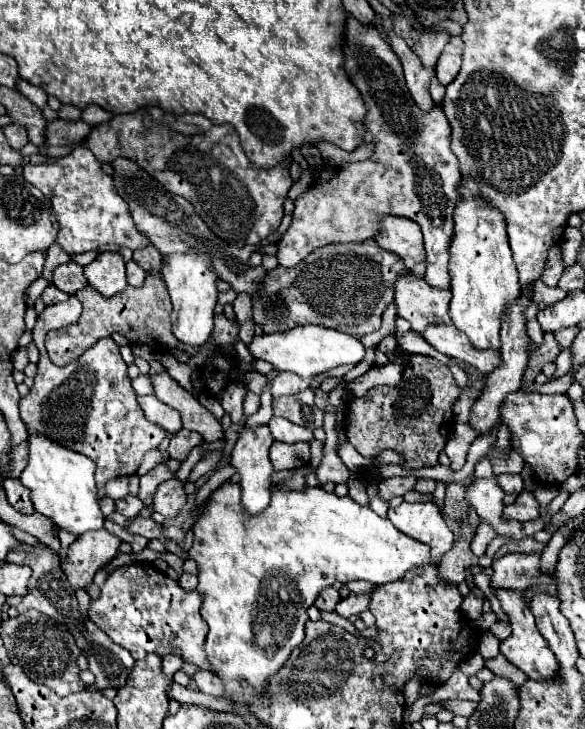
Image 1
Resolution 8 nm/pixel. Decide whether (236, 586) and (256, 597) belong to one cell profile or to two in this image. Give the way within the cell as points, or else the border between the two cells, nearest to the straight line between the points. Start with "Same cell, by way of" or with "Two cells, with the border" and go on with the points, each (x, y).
Same cell, by way of (246, 592)

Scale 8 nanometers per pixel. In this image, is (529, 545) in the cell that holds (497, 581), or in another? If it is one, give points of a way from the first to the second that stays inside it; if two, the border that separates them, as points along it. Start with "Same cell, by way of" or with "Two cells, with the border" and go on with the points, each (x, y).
Two cells, with the border (493, 561), (496, 561), (496, 559), (500, 559), (500, 557), (504, 557), (504, 555), (508, 555), (508, 553), (531, 553), (534, 551), (541, 552)

